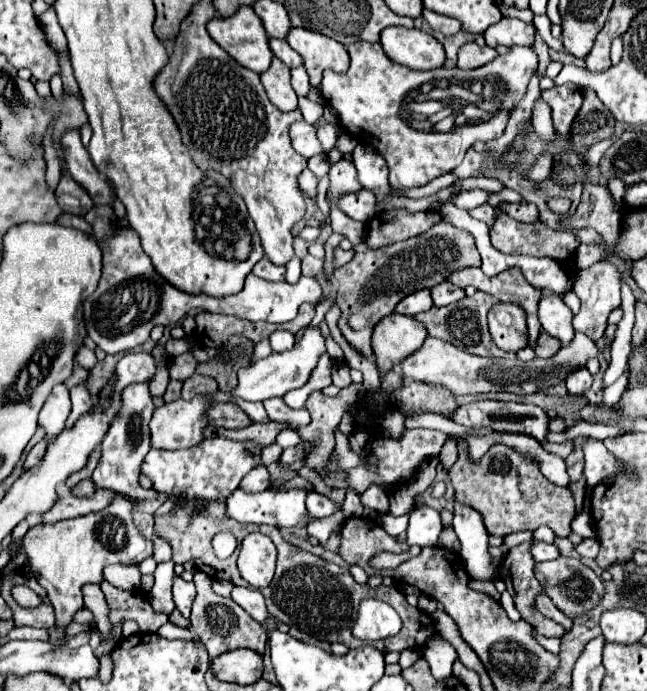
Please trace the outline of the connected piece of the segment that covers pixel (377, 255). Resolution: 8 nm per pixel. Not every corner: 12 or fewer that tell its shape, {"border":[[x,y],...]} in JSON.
{"border":[[439,222],[335,270],[343,338],[373,326],[419,288],[481,266],[469,232]]}

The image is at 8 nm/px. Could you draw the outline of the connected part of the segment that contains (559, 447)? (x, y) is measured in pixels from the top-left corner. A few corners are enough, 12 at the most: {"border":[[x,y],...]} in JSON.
{"border":[[572,440],[561,444],[543,442],[543,448],[566,459],[573,450]]}

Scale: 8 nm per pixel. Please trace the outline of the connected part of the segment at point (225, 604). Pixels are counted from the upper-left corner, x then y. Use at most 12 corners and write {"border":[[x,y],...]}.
{"border":[[195,574],[191,630],[211,658],[265,652],[265,628]]}

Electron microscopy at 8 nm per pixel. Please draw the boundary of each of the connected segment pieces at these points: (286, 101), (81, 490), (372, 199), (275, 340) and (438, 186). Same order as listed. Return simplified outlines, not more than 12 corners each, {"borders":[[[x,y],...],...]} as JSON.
{"borders":[[[273,58],[261,84],[282,112],[298,107],[289,68]],[[81,480],[71,488],[73,496],[95,494],[95,484],[91,480]],[[373,190],[343,194],[337,208],[349,218],[369,222],[375,216]],[[275,330],[271,336],[273,352],[289,350],[295,338],[289,330]],[[449,172],[420,188],[403,191],[392,188],[392,194],[410,199],[435,194],[457,181]]]}

